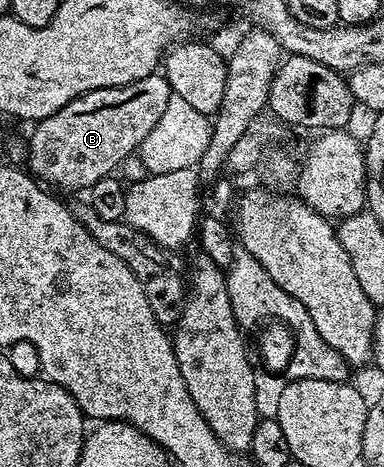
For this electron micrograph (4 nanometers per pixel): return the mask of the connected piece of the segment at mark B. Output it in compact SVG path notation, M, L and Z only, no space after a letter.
M154 74L139 82L131 82L127 86L95 90L75 98L67 106L55 110L55 114L32 125L33 133L27 136L28 171L42 185L53 190L66 188L69 192L77 192L80 188L92 189L96 180L102 180L104 176L116 173L125 161L138 151L147 134L151 133L162 117L170 93L171 89L164 75Z

